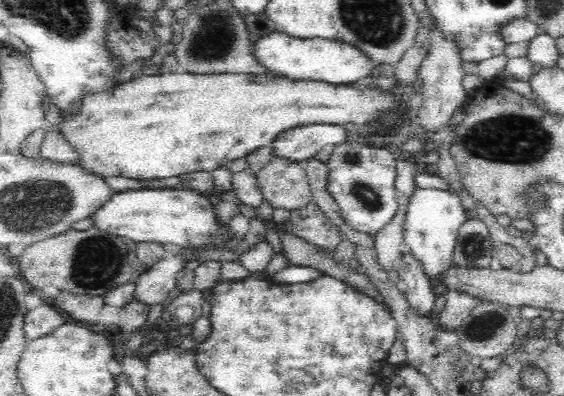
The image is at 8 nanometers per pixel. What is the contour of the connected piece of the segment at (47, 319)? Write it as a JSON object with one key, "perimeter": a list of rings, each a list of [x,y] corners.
{"perimeter":[[[42,304],[34,309],[28,310],[24,316],[24,333],[26,340],[31,341],[54,332],[61,324],[64,324],[64,316],[54,309],[52,305]]]}

